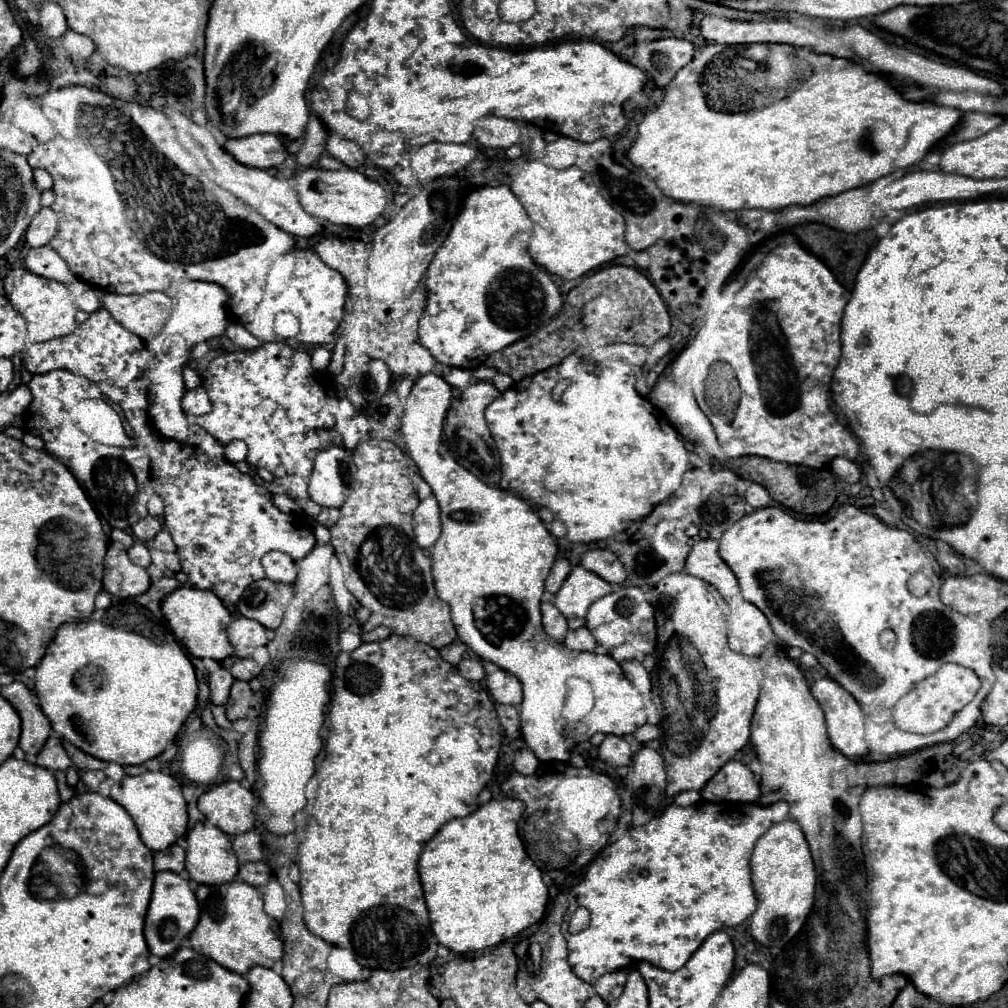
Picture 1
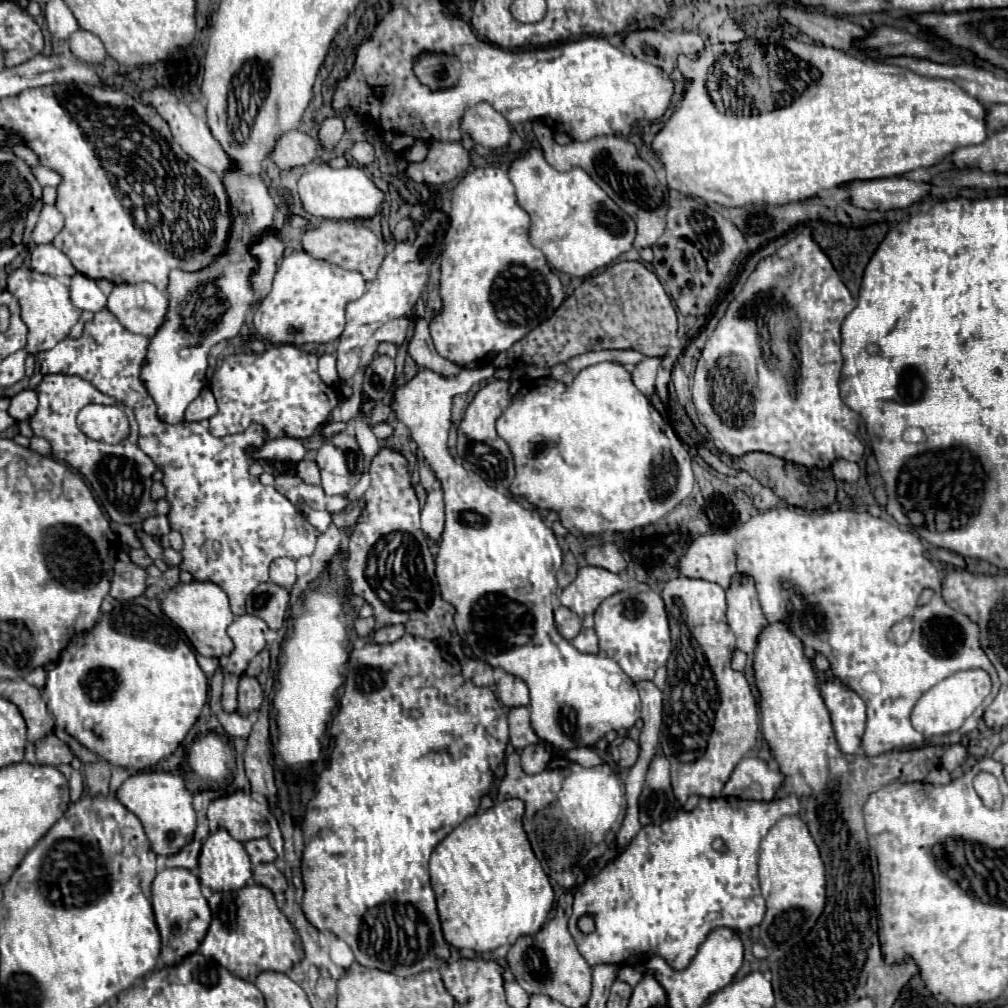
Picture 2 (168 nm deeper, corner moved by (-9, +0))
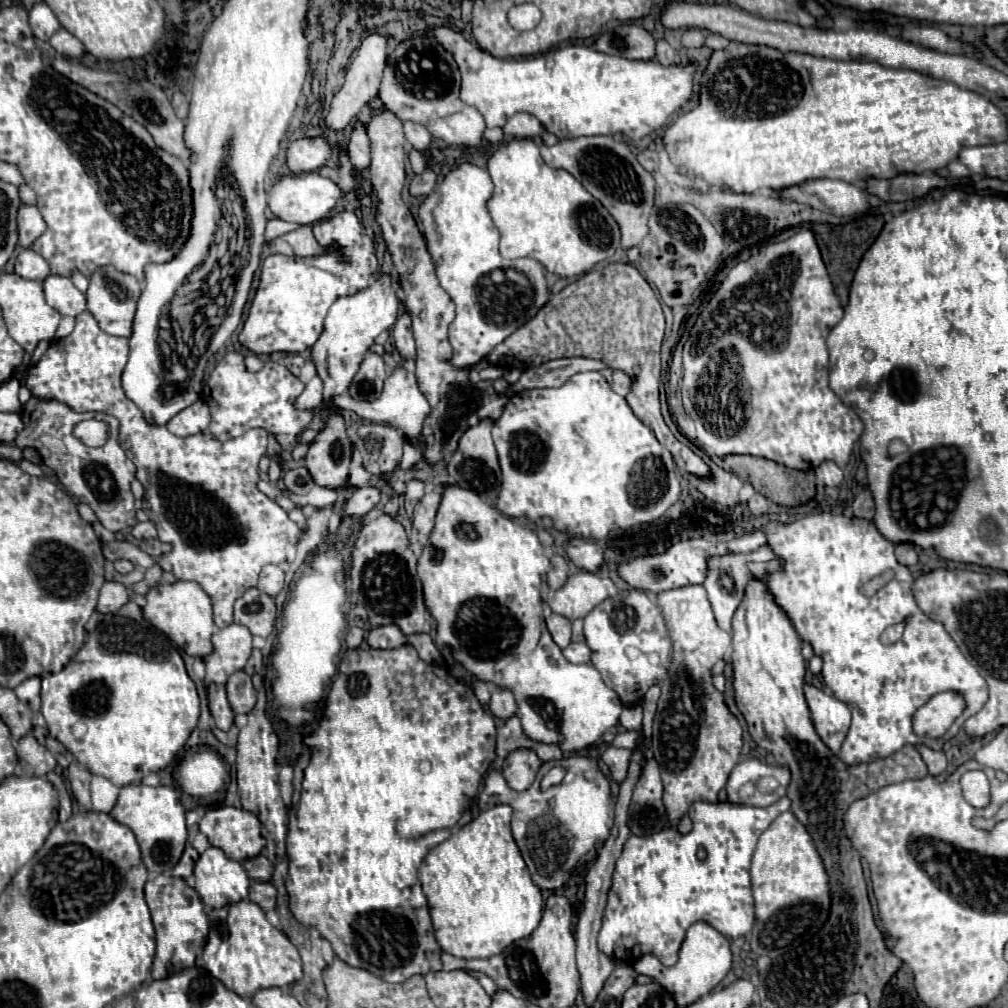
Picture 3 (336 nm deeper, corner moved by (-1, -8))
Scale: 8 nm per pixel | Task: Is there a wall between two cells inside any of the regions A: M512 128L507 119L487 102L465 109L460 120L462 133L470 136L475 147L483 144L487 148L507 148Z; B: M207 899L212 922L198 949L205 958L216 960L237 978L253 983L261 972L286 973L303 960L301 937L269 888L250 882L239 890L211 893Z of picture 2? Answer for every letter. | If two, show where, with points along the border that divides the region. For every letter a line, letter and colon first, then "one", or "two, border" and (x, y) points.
A: one
B: one

